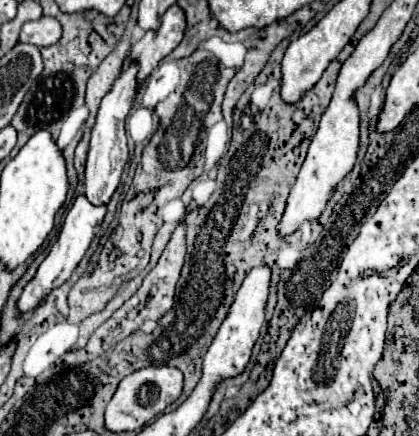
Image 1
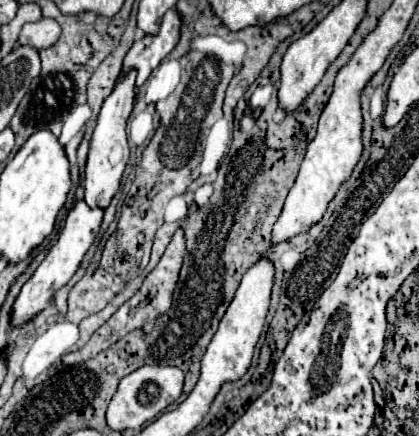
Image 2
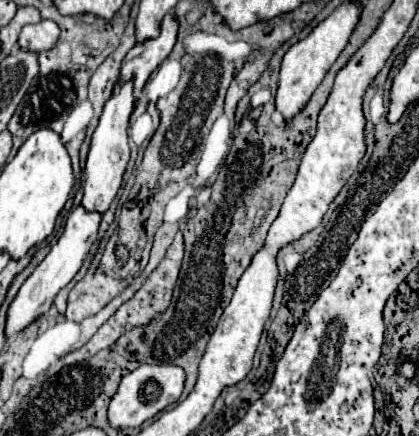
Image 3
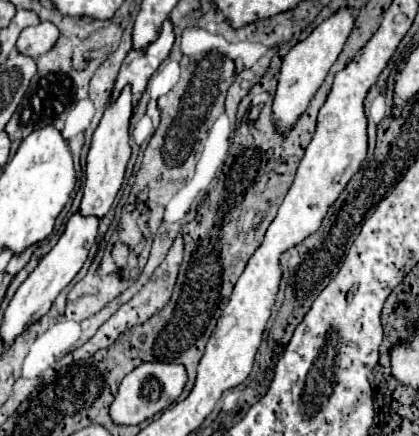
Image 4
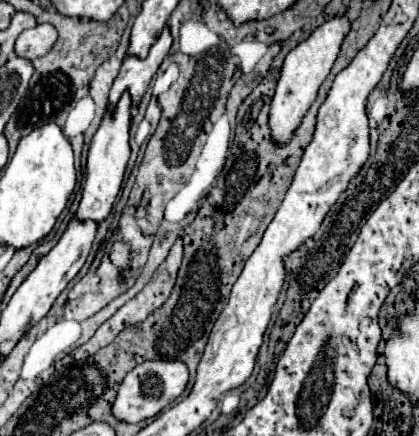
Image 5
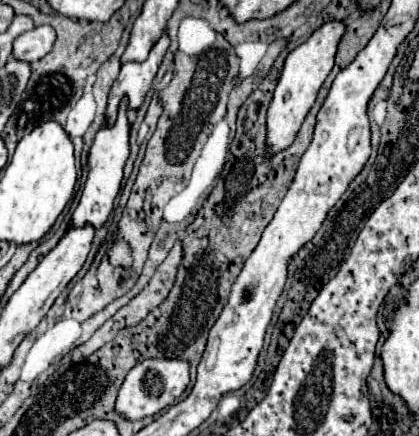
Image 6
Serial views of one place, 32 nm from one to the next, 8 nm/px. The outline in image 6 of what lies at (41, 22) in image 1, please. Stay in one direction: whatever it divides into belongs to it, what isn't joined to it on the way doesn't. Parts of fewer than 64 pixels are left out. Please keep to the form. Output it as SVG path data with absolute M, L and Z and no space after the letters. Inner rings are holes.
M36 26L20 34L14 42L14 56L24 62L34 62L46 56L56 42L56 30L52 26Z

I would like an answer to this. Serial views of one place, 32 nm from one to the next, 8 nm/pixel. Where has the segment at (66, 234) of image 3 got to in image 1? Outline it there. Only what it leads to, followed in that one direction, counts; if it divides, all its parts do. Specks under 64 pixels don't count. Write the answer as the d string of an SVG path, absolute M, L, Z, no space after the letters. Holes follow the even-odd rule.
M80 194L80 196L74 200L74 204L72 204L72 208L68 210L66 220L64 220L64 224L62 224L62 230L60 230L60 234L58 234L58 242L54 242L50 254L44 258L44 262L40 264L36 276L26 284L26 288L24 288L24 292L22 292L20 300L18 300L20 312L30 312L32 308L36 308L36 306L42 302L42 298L44 298L52 288L58 288L60 284L64 284L64 282L72 276L76 264L82 260L82 256L86 254L90 242L94 240L96 232L100 230L100 224L102 224L102 220L104 220L104 214L106 214L106 204L94 206L94 204L86 198L86 194Z

